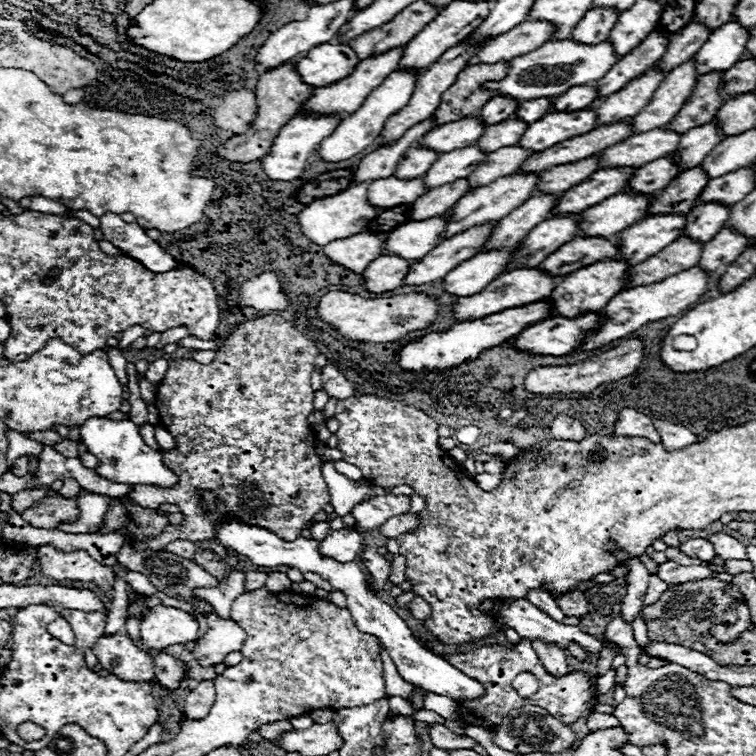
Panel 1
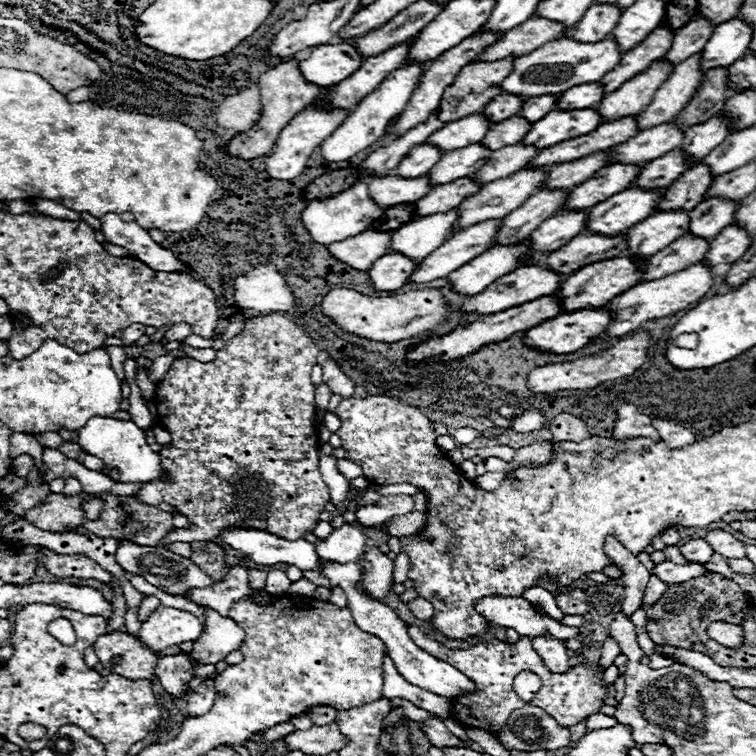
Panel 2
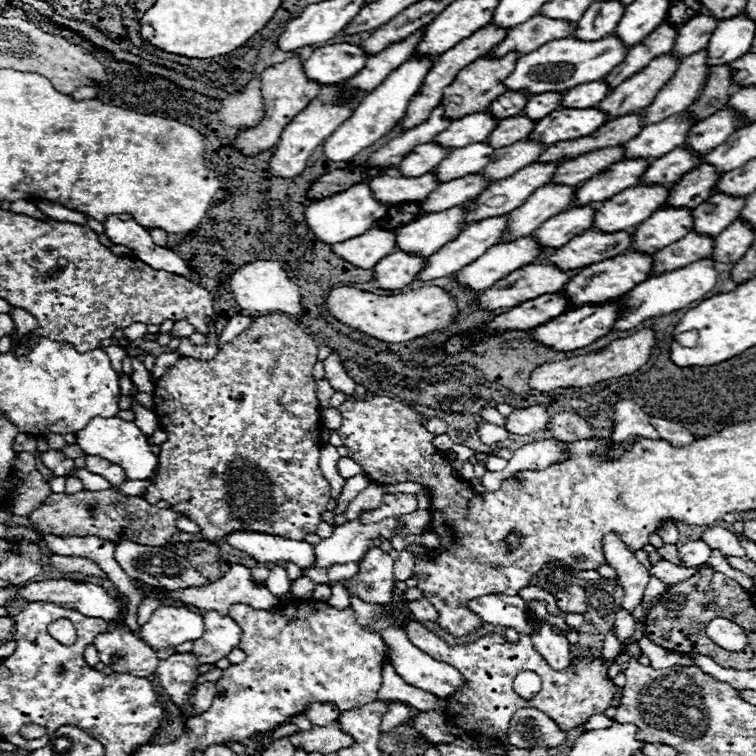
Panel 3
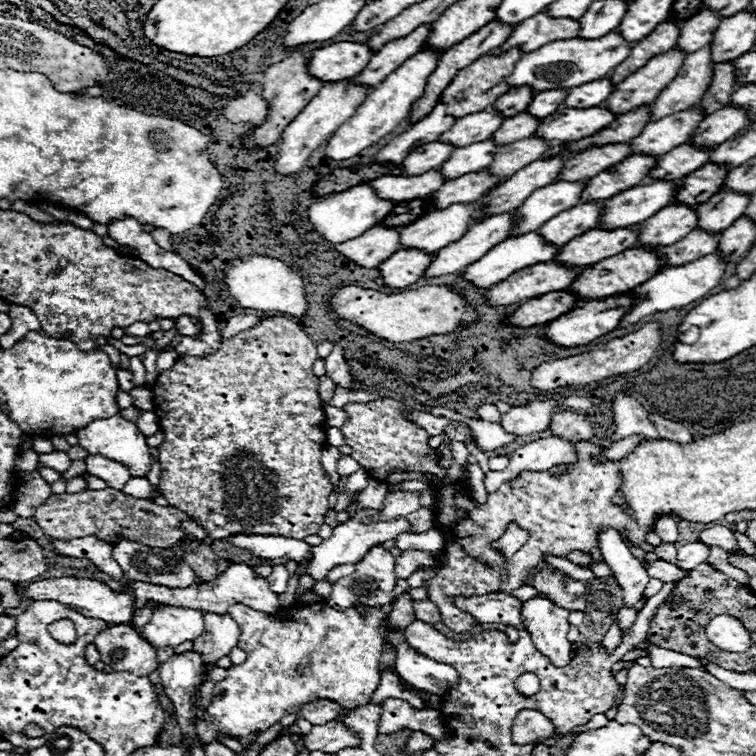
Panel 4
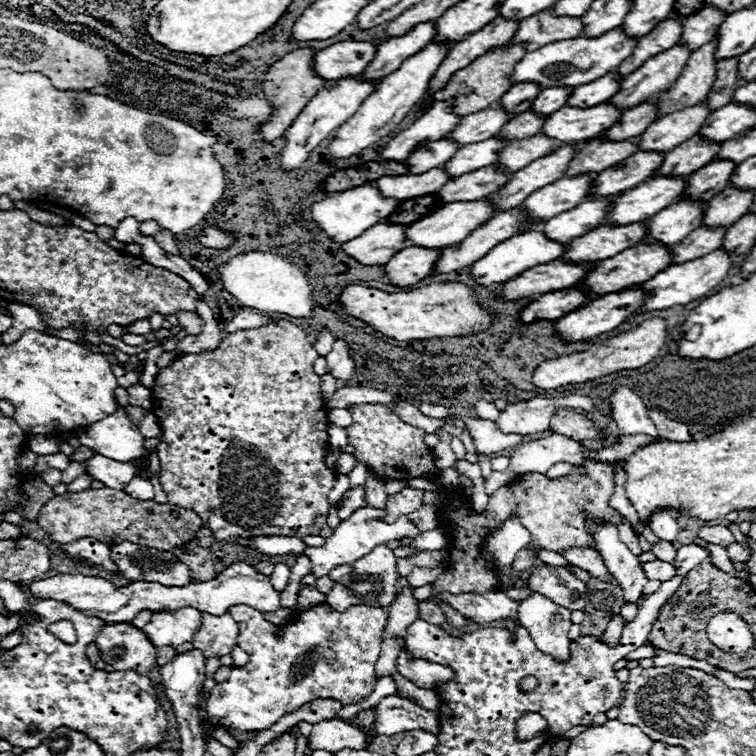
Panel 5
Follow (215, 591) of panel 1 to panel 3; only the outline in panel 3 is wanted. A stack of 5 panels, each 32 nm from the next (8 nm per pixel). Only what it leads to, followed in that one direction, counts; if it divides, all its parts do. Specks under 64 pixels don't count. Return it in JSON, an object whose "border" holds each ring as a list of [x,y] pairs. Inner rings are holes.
{"border":[[[242,564],[230,566],[230,570],[220,580],[210,582],[210,586],[186,588],[182,592],[162,592],[174,600],[184,600],[186,604],[202,610],[214,610],[222,616],[226,616],[228,608],[236,602],[248,602],[250,606],[268,610],[278,600],[266,586],[254,586],[250,580],[250,568]]]}

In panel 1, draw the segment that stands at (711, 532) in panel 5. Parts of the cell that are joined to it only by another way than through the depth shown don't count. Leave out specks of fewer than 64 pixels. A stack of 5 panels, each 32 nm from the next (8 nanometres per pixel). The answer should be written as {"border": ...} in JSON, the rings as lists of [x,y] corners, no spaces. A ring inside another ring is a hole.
{"border":[[[712,534],[708,540],[714,542],[714,552],[722,560],[746,560],[748,558],[746,546],[728,534]]]}

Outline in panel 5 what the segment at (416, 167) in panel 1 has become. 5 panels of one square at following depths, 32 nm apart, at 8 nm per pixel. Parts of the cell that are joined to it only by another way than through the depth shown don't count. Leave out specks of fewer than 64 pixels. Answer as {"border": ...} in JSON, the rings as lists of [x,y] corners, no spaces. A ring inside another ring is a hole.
{"border":[[[442,140],[430,142],[426,146],[420,146],[406,160],[408,172],[410,174],[422,174],[422,172],[428,172],[432,168],[440,168],[454,156],[454,152],[458,148],[460,146],[454,146],[454,142],[442,142]]]}

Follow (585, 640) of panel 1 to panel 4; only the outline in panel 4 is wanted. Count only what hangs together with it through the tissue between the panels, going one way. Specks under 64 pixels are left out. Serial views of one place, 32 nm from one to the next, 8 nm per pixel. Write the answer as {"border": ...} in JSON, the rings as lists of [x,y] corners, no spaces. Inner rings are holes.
{"border":[[[494,592],[486,596],[474,596],[474,598],[456,598],[456,606],[460,610],[466,610],[478,618],[480,624],[506,624],[514,626],[516,630],[526,630],[522,622],[522,600]]]}

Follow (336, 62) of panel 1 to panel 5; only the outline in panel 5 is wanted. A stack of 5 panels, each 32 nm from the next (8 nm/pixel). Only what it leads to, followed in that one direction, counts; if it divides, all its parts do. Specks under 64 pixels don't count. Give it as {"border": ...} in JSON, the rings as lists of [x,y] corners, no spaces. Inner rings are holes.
{"border":[[[338,42],[316,50],[314,72],[324,80],[338,80],[358,76],[376,56],[372,42]]]}

